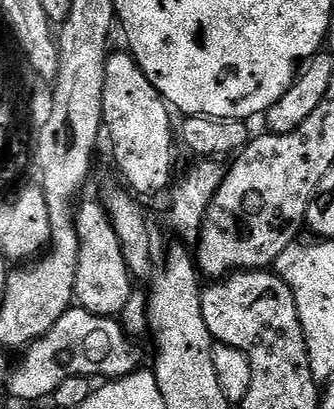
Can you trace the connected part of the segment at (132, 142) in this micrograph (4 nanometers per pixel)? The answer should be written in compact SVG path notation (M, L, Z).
M112 52L107 58L105 67L105 95L103 96L103 123L106 136L111 136L111 149L115 152L115 161L123 172L126 184L137 195L143 193L159 193L166 190L172 184L171 172L175 169L175 141L177 145L177 133L171 130L172 110L169 108L163 96L149 83L145 71L135 62L130 52Z

